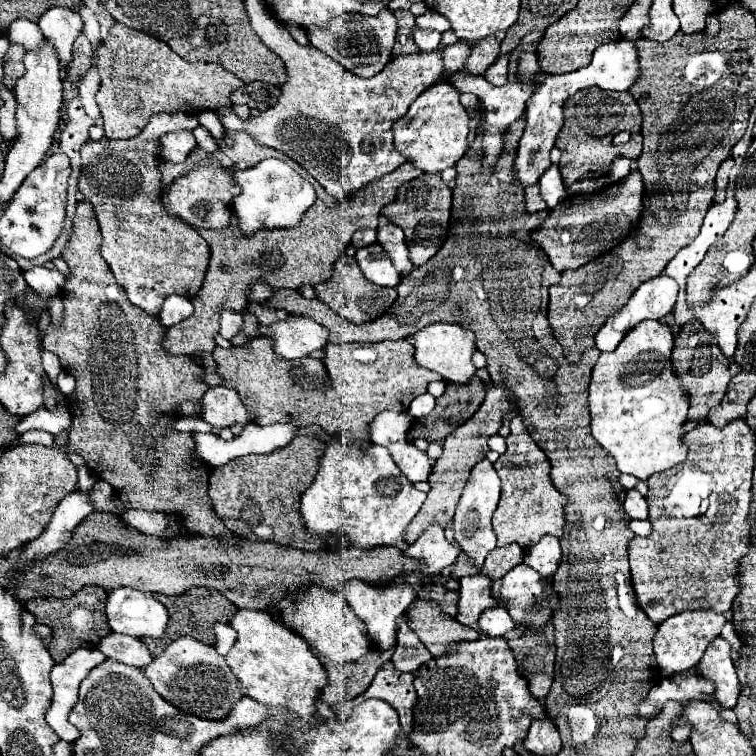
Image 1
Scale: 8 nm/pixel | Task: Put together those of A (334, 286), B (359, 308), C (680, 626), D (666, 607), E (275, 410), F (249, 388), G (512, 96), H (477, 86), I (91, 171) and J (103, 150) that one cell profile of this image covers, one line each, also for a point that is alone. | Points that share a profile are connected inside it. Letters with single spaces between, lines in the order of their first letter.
A B
C
D
E F
G H
I J

